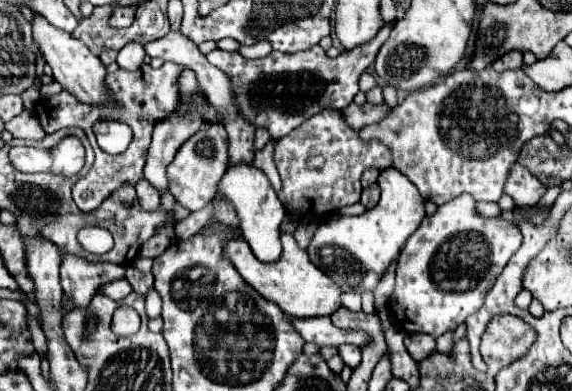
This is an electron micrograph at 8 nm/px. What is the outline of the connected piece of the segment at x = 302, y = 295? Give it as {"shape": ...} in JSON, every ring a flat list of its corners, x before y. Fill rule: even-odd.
{"shape":[[281,234,283,252,277,262,259,262,245,240,227,240,223,246,223,256,233,262,235,270,243,276,245,282,251,284,265,300,275,302,285,314,295,318,315,318,329,316,341,306,341,286,331,282,309,258,307,252,301,250,291,234]]}

